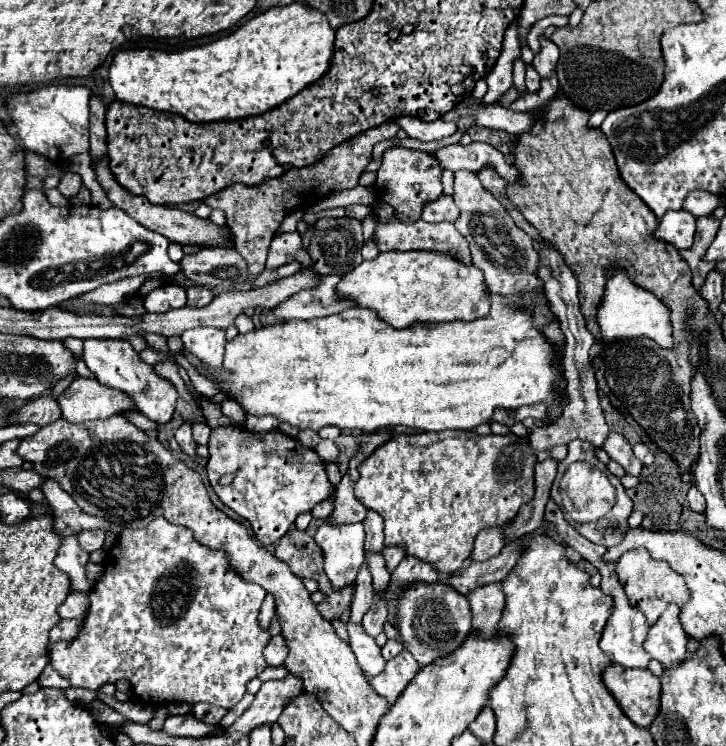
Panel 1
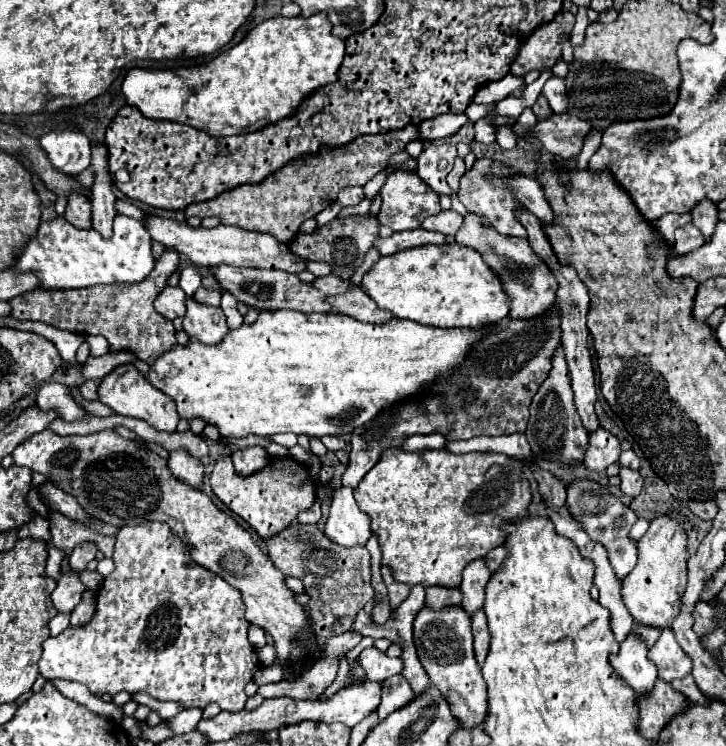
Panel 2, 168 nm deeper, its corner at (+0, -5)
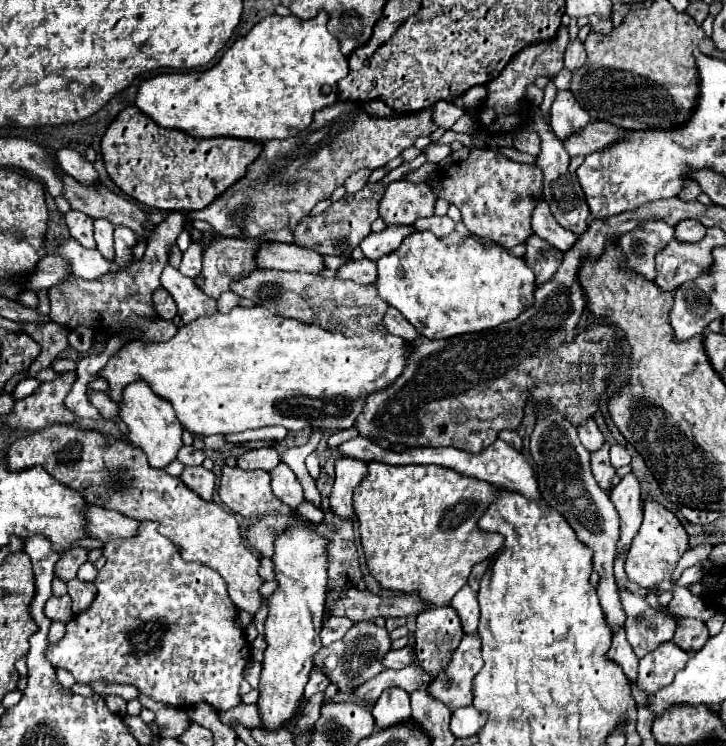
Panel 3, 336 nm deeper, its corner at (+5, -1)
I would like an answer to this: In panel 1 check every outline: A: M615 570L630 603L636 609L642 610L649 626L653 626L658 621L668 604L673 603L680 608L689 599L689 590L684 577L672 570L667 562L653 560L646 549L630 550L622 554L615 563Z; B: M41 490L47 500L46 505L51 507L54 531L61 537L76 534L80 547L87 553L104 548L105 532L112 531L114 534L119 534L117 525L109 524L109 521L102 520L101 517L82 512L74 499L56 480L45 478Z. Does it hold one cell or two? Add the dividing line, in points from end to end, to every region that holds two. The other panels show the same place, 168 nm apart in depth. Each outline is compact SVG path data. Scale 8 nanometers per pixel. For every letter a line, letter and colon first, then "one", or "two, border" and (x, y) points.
A: one
B: two, border (105, 531), (98, 528), (88, 528), (76, 534)

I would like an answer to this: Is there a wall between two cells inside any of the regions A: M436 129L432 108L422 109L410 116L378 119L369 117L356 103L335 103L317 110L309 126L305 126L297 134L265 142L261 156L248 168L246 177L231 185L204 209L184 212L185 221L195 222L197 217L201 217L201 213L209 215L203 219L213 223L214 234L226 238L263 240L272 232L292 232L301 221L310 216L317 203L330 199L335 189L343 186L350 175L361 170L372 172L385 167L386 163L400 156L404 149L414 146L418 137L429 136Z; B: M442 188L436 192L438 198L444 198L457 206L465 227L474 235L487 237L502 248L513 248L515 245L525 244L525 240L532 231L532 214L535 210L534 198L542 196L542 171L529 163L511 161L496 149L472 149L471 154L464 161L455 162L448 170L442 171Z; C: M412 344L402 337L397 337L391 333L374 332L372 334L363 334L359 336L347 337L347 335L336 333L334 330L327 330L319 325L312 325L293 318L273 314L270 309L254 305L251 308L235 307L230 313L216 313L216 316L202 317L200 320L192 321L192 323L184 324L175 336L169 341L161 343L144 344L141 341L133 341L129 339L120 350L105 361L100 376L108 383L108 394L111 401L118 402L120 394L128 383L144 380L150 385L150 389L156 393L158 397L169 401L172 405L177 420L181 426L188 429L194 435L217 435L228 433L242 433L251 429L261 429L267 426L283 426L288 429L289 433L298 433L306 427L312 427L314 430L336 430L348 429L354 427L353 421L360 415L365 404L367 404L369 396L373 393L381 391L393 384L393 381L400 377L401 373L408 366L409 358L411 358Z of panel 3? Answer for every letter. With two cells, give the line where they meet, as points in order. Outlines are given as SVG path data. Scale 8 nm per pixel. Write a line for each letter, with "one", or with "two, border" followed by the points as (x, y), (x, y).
A: one
B: one
C: one

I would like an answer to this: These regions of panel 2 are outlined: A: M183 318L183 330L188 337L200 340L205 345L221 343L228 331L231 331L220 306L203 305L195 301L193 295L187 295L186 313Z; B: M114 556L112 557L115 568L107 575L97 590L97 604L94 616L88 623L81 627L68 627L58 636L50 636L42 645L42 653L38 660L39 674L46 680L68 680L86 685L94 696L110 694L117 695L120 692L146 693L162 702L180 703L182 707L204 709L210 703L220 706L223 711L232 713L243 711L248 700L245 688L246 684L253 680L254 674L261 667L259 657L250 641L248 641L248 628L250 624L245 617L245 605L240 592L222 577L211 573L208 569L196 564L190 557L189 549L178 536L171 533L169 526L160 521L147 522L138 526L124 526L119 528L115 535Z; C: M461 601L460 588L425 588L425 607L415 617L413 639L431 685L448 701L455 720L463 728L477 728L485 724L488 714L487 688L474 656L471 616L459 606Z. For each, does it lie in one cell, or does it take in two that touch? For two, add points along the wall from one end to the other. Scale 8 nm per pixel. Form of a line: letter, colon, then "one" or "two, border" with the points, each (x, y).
A: one
B: one
C: two, border (458, 606), (448, 605), (442, 609), (425, 607)

